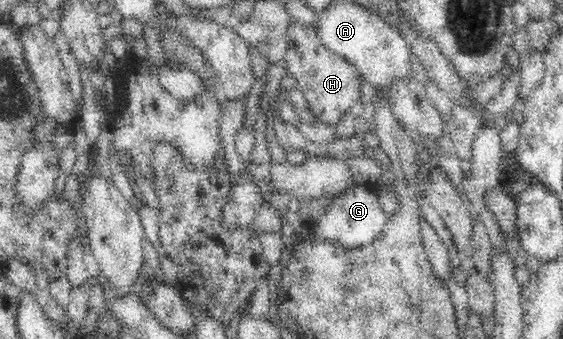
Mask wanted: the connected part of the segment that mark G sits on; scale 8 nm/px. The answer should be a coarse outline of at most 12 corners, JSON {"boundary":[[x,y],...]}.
{"boundary":[[372,185],[333,199],[315,233],[346,249],[379,238],[388,215]]}

